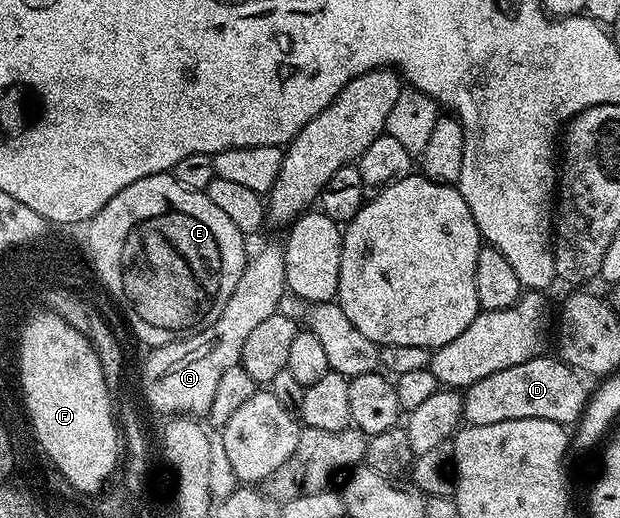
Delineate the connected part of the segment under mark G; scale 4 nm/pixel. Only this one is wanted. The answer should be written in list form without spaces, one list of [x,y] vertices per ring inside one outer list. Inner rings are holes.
[[[282,244],[267,245],[250,254],[241,279],[229,295],[223,314],[212,325],[192,337],[157,345],[143,361],[143,397],[159,413],[166,415],[206,415],[213,403],[221,374],[239,364],[241,347],[254,329],[269,315],[280,312],[283,293],[288,292],[285,279],[285,255]]]

